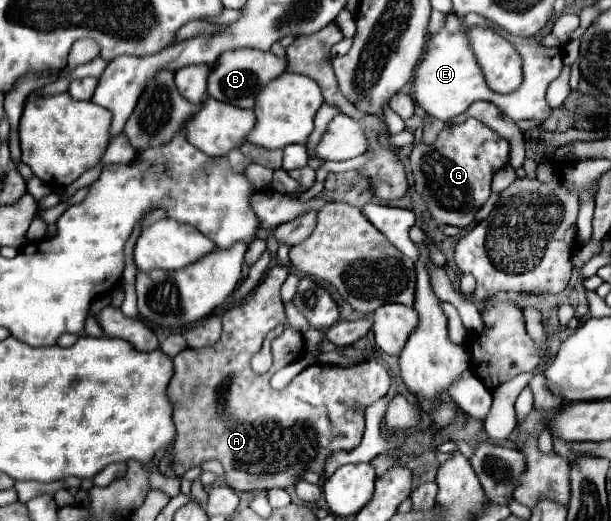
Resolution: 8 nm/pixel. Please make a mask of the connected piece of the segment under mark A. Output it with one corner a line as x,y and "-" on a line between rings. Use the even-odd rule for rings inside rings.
282,265
268,269
260,285
242,303
232,305
222,313
224,329
216,345
202,349
186,347
174,357
176,373
168,385
168,397
174,403
174,423
178,431
172,447
172,469
178,477
182,477
192,467
200,467
204,461
216,459
222,463
226,483
234,491
268,491
274,487
288,489
294,487
296,481
300,481
308,471
324,475
326,459
332,453
352,451
360,445
364,435
366,407
384,397
390,389
390,375
384,365
372,361
354,365
350,369
334,365
310,365
286,387
286,391
276,391
270,387
270,377
276,369
304,355
302,333
288,325
284,303
280,299
280,285
286,277
288,269
-
278,325
284,325
284,333
272,343
274,365
268,373
256,375
250,367
250,359
254,351
260,351
266,333

